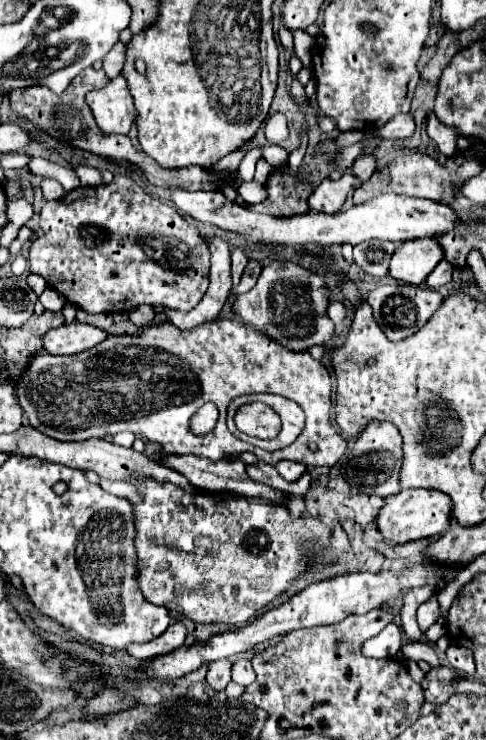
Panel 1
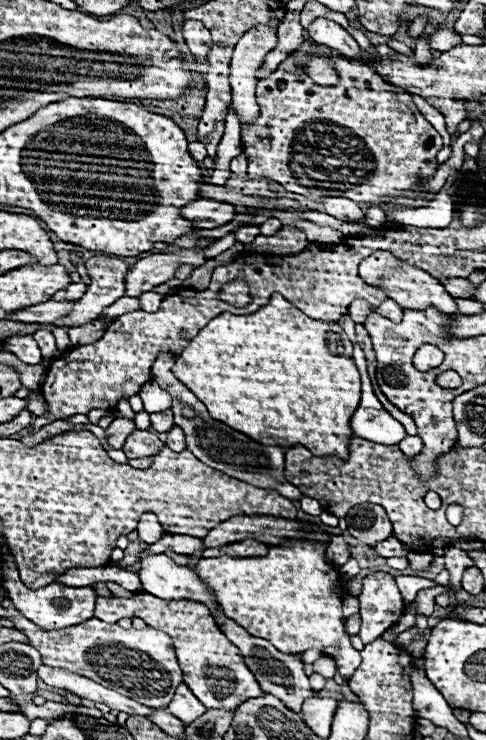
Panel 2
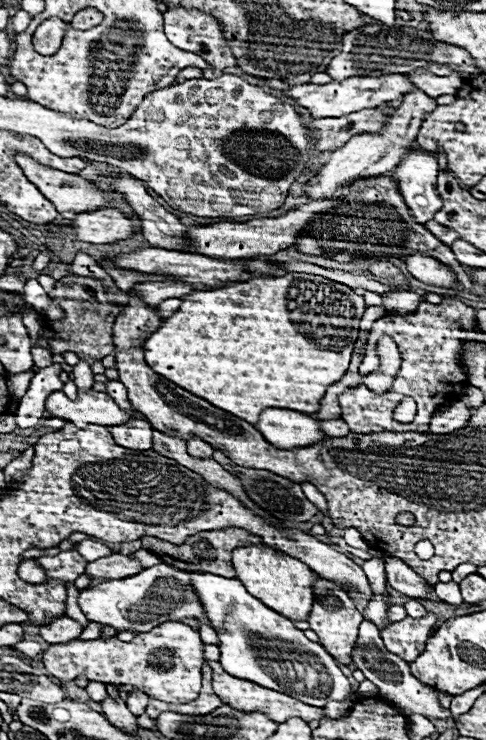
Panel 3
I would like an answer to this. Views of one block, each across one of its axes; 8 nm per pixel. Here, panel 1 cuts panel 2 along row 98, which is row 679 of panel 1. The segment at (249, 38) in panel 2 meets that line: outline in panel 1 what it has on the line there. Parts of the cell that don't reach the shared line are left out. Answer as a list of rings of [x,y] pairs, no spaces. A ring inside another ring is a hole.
[[[248,658],[234,660],[234,664],[232,664],[232,680],[236,684],[240,684],[240,686],[250,686],[256,680],[254,668],[252,668],[252,664],[250,664]]]

